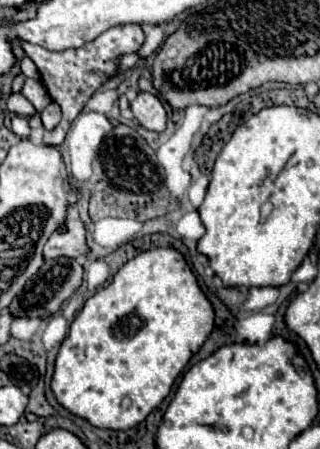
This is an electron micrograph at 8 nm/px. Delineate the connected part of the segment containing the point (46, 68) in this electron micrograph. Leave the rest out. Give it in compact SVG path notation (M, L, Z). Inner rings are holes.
M123 25L123 27L111 27L107 29L103 35L95 37L91 43L85 43L81 49L67 49L61 53L55 51L47 51L43 47L35 47L31 43L21 43L25 55L37 65L39 73L41 73L41 83L45 85L49 97L61 107L63 111L63 119L61 123L53 129L47 131L43 137L45 145L61 145L73 119L81 113L81 109L85 107L85 103L89 101L89 97L103 85L107 83L111 77L115 77L119 73L119 65L121 65L121 57L127 53L137 51L145 41L145 35L141 31L141 27L135 25Z

